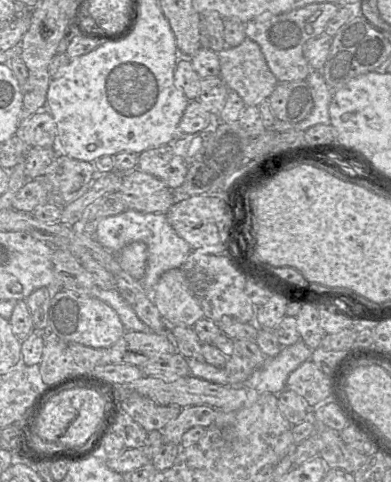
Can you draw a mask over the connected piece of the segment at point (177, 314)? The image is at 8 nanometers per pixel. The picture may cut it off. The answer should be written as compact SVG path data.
M181 268L164 272L151 291L151 300L168 326L193 327L204 318Z

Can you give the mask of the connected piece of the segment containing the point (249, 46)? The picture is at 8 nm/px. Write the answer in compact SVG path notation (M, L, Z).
M246 38L236 47L218 52L219 77L235 91L246 106L258 106L278 85L257 43Z

